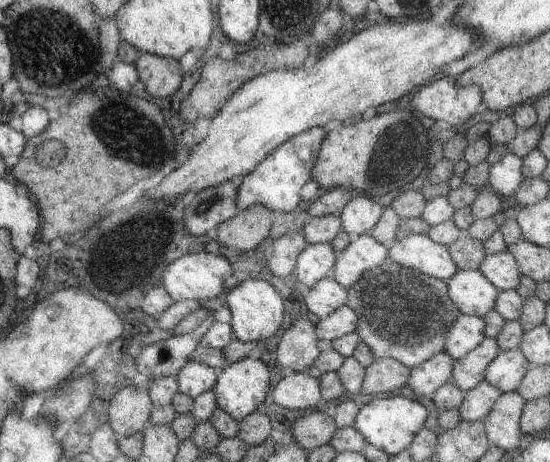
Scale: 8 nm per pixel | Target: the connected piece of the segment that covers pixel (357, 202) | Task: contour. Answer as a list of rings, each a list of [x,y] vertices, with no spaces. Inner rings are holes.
[[[363,195],[353,197],[338,213],[340,229],[355,237],[368,234],[371,227],[377,223],[382,209],[377,202]]]

